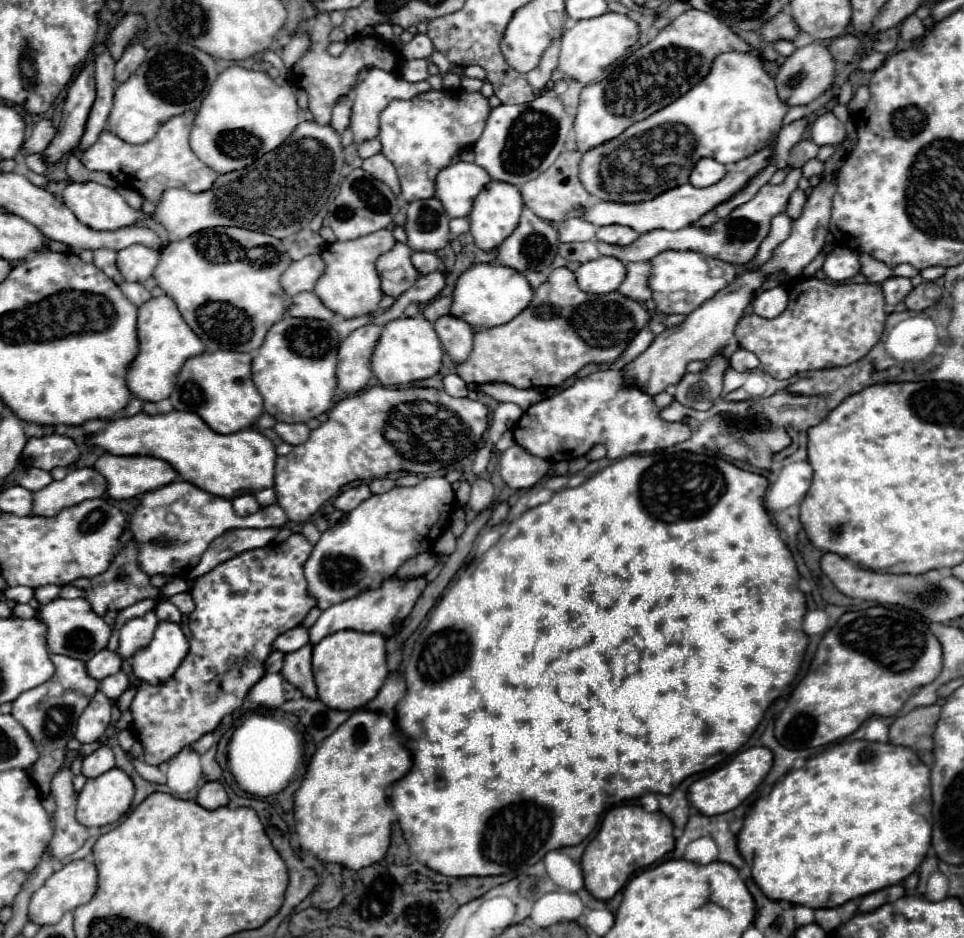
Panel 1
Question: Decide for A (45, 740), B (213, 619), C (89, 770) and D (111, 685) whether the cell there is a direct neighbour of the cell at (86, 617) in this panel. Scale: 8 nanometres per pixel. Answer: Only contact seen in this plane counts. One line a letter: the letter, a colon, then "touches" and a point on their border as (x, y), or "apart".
A: touches (69, 656)
B: apart
C: apart
D: apart

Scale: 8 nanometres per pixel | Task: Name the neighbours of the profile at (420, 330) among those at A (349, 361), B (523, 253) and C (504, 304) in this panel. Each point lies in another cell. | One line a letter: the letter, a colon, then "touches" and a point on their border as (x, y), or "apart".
A: touches (373, 350)
B: apart
C: apart

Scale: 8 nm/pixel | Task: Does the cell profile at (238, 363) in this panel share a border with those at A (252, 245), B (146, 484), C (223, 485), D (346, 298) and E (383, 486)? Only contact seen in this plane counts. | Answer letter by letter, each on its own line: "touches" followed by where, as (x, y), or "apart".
A: touches (230, 350)
B: apart
C: touches (208, 424)
D: apart
E: apart

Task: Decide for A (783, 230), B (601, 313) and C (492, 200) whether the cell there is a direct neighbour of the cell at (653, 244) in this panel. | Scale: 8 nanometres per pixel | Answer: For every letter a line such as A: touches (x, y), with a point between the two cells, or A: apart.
A: touches (766, 235)
B: apart
C: apart

